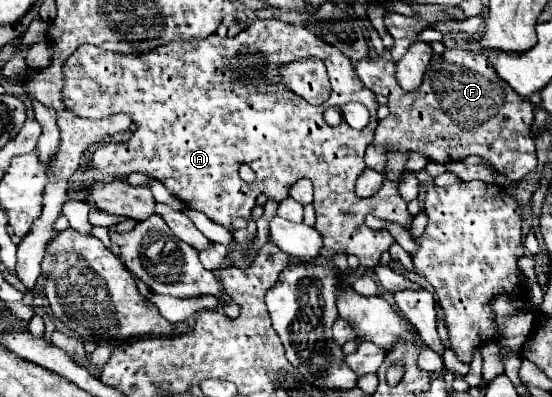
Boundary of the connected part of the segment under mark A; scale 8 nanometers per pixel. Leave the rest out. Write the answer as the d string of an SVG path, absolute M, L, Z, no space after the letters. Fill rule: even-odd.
M273 19L273 21L253 21L253 23L247 25L237 37L209 35L207 39L197 41L197 53L201 53L201 57L205 57L205 61L209 61L209 77L207 77L207 73L199 73L199 69L193 65L193 61L191 61L191 49L189 49L189 45L187 45L185 41L171 41L171 43L159 45L159 47L155 47L155 49L151 49L151 51L145 51L145 53L139 53L139 55L121 55L121 53L113 53L113 51L103 51L103 49L99 49L99 47L95 47L95 45L81 45L81 47L67 59L67 63L63 65L63 73L65 73L63 97L65 97L65 103L67 103L67 109L69 109L69 111L73 111L73 113L80 117L93 120L107 119L112 115L125 111L125 113L129 113L129 115L133 117L133 121L139 125L139 129L133 133L131 141L127 141L127 143L107 143L107 145L103 145L101 149L97 149L97 151L93 153L93 165L95 165L95 169L101 171L103 175L129 175L129 173L133 173L133 171L145 173L145 175L149 175L151 179L161 181L161 183L167 187L167 191L173 193L177 199L181 199L189 209L195 209L195 211L205 213L211 221L223 225L223 227L229 229L229 231L231 231L233 219L237 219L237 217L245 217L245 219L249 219L249 223L253 223L249 211L255 207L255 199L257 199L259 193L265 193L269 199L283 201L283 199L289 195L289 189L291 189L301 177L305 177L305 179L309 179L309 181L313 183L313 187L315 187L315 199L313 199L313 207L315 207L315 211L317 211L315 229L317 229L319 235L323 237L323 255L325 255L325 257L333 257L337 251L345 251L347 255L359 257L361 267L373 269L373 267L379 263L379 257L381 257L385 251L389 251L389 247L395 243L395 239L391 237L389 231L383 231L383 229L381 229L381 231L373 231L373 229L369 229L369 227L365 225L365 217L367 217L367 215L375 215L377 219L401 223L403 227L411 229L411 215L409 215L409 211L407 211L405 201L401 199L401 195L399 195L399 191L397 191L397 179L399 179L399 175L403 173L407 159L405 159L405 155L401 155L401 153L389 153L391 171L389 171L389 179L387 179L387 183L381 187L381 191L379 191L377 195L369 197L369 199L361 199L361 197L355 195L355 181L357 181L357 177L359 177L359 175L363 173L363 169L365 169L365 161L363 161L365 149L367 149L367 145L373 141L373 133L375 133L375 127L377 127L377 107L379 107L379 103L377 103L375 93L369 91L369 89L363 85L363 81L357 77L351 59L349 59L347 55L343 55L337 47L331 47L331 45L327 45L325 41L321 41L319 37L315 37L309 29L303 29L301 25L287 25L287 23L275 21L275 19ZM237 57L249 57L249 69L233 69L233 61L237 61ZM301 57L319 57L319 59L323 59L323 63L325 63L325 67L327 67L327 71L329 71L329 75L331 75L331 87L333 87L331 97L329 97L323 105L319 105L319 107L309 105L305 99L297 97L295 93L291 93L289 89L285 89L285 87L281 85L279 67L281 67L283 63L291 63L291 61L301 59ZM349 101L359 101L359 103L363 103L363 105L369 109L369 113L371 113L369 125L367 125L365 129L357 131L357 129L351 129L351 127L347 125L347 121L343 119L337 127L329 127L329 125L325 123L325 119L323 119L323 113L325 113L329 107L341 109L343 103L349 103ZM241 163L247 163L247 165L255 171L255 175L257 175L257 181L255 181L255 183L249 185L249 183L245 183L245 181L239 179L239 167L235 167L235 165L241 165Z

